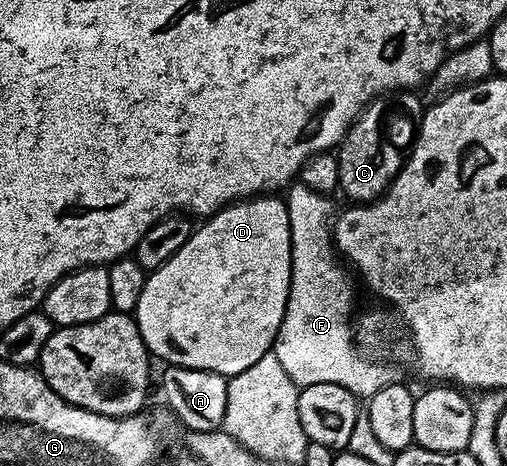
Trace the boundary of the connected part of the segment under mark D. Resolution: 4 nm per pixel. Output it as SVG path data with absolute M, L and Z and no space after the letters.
M276 194L253 196L250 200L237 200L234 204L228 204L225 208L207 217L204 224L195 229L192 237L162 266L158 266L153 272L148 273L146 286L142 286L142 298L138 298L138 306L135 310L136 324L140 327L140 333L144 344L153 357L161 356L168 360L169 365L178 368L197 368L198 370L210 370L219 376L232 377L242 374L244 370L254 365L263 355L271 353L276 343L278 326L282 326L282 318L286 314L286 302L290 294L290 274L292 273L292 259L290 258L290 214L286 214L286 206L283 199Z

